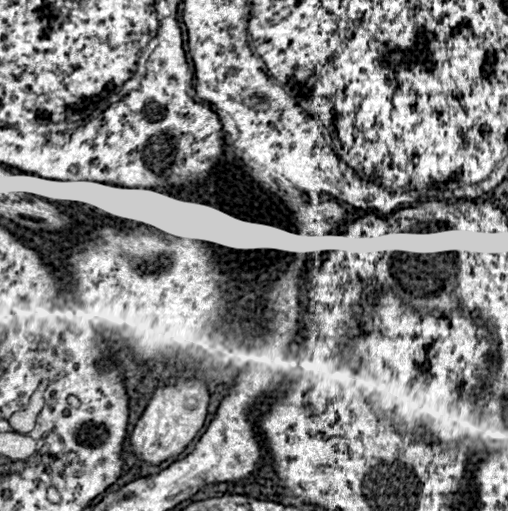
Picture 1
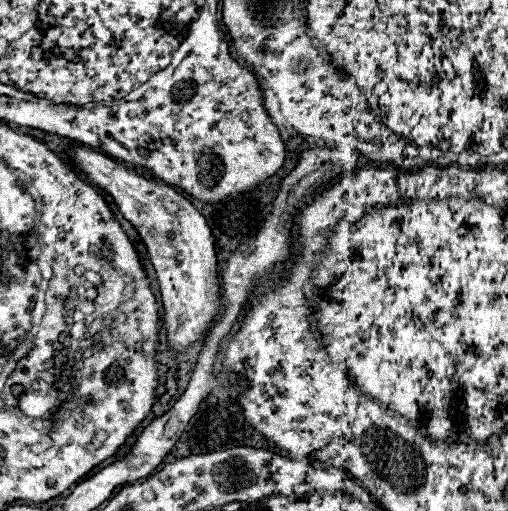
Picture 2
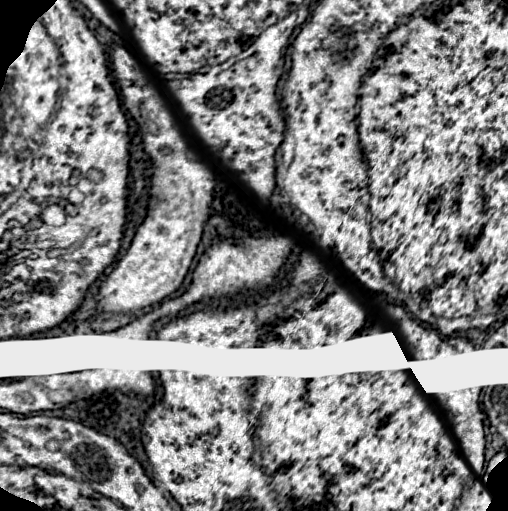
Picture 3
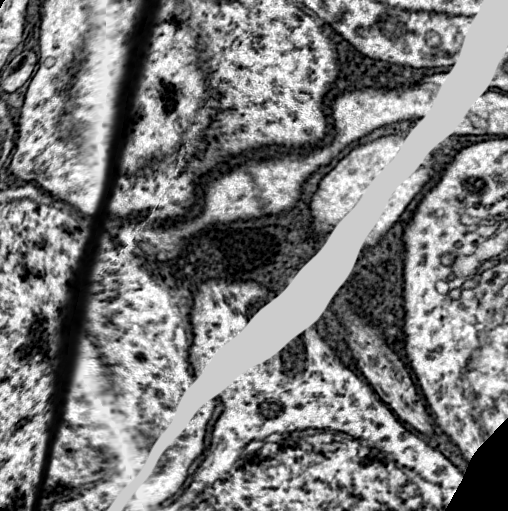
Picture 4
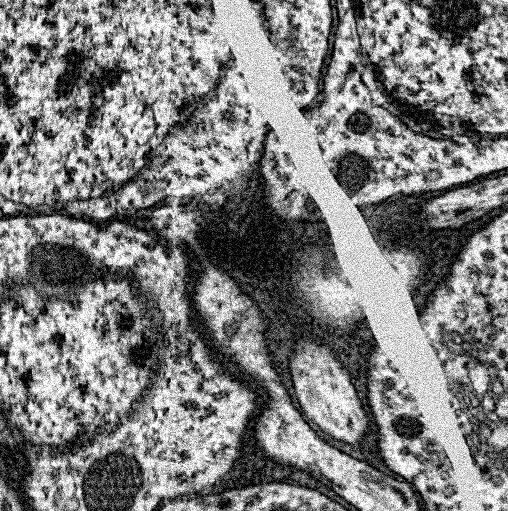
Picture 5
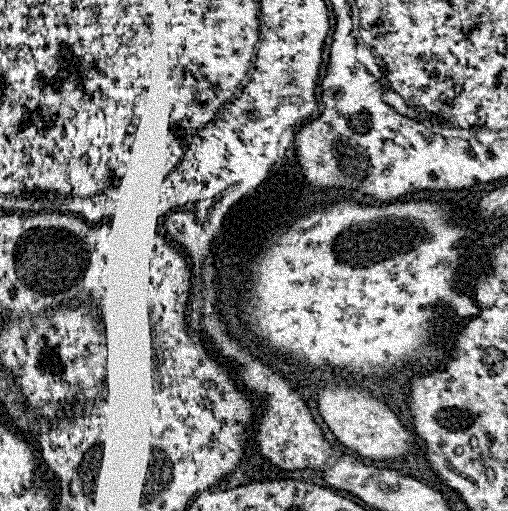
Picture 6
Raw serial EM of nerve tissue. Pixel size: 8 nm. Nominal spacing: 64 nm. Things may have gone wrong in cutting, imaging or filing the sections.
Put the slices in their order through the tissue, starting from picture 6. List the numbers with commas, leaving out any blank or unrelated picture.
6, 1, 5, 4, 3, 2

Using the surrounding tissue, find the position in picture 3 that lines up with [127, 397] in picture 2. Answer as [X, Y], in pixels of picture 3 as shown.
[44, 307]

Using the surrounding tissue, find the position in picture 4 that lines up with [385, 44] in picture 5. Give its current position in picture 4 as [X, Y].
[251, 489]

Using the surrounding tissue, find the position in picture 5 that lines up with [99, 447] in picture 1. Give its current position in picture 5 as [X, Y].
[408, 437]

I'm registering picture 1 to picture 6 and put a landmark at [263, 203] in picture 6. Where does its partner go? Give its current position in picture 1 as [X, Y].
[251, 189]

